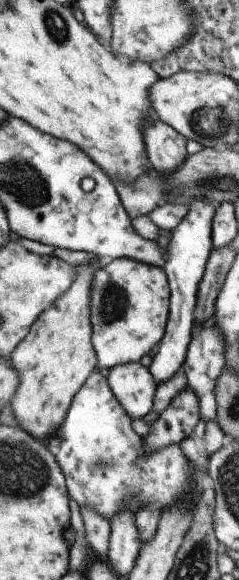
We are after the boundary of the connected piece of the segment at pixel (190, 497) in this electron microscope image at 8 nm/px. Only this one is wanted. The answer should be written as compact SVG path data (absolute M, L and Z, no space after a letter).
M94 371L85 383L75 393L61 422L61 443L54 449L53 455L64 477L65 489L69 499L73 499L81 507L87 507L101 515L109 522L109 519L119 511L131 511L137 513L143 505L155 505L161 511L165 507L173 507L175 503L185 505L195 512L200 497L195 493L193 483L193 469L191 462L183 455L180 443L161 447L153 453L143 453L143 439L131 429L131 418L123 411L117 399L111 395L105 377L98 371Z

